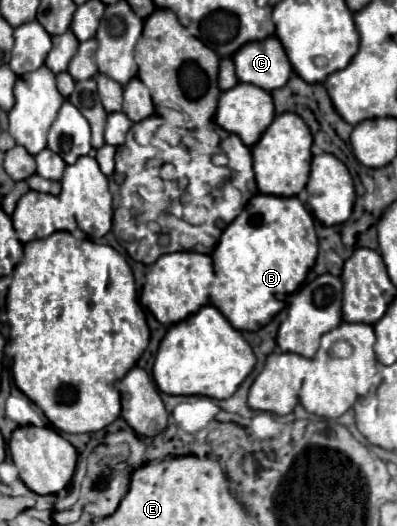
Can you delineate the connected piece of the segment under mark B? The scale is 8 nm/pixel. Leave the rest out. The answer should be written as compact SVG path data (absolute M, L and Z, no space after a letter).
M256 195L248 201L244 211L230 223L230 227L226 227L220 237L220 243L212 253L216 279L210 287L210 303L218 307L238 331L258 331L288 305L288 297L302 285L310 267L314 265L316 253L318 237L314 231L314 219L298 197Z

